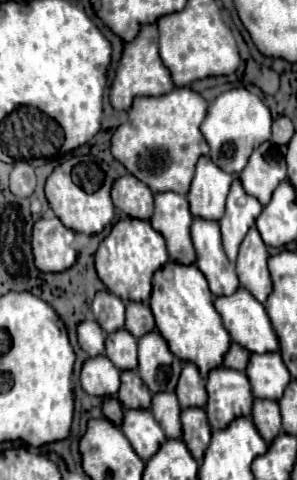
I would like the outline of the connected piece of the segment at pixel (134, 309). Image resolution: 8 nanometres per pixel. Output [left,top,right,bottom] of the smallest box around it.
[126,301,154,337]

